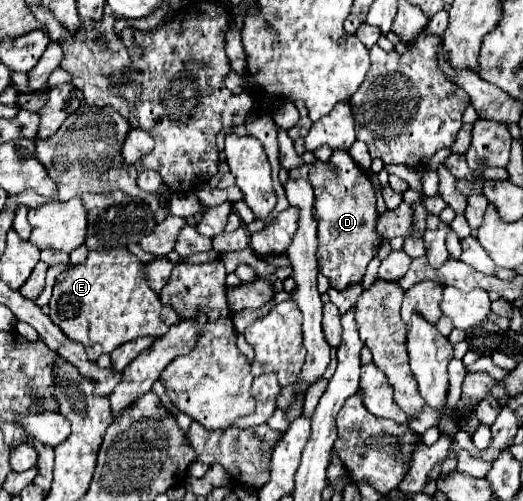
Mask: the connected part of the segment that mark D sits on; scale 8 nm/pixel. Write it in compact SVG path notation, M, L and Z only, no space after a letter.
M336 149L326 163L316 161L314 165L300 165L300 167L292 169L292 177L304 177L314 187L314 195L316 195L314 217L318 219L318 241L320 241L318 261L322 263L322 273L330 279L330 285L338 291L344 291L352 285L362 283L362 277L366 273L366 265L374 259L376 241L380 239L380 235L376 231L376 219L378 219L376 197L374 197L374 189L372 189L372 183L370 183L366 171L362 171L356 165L356 161L348 155L348 151Z

